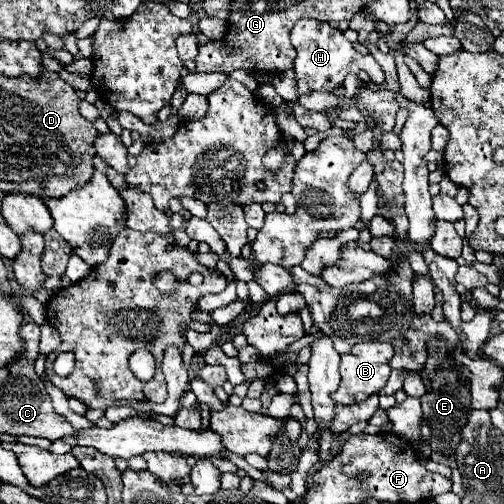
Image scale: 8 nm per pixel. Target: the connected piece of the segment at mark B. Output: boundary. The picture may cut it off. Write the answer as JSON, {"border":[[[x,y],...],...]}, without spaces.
{"border":[[[370,341],[354,345],[350,353],[342,355],[342,383],[334,393],[334,401],[352,405],[378,393],[390,377],[392,367],[388,361],[392,355],[392,343]]]}

